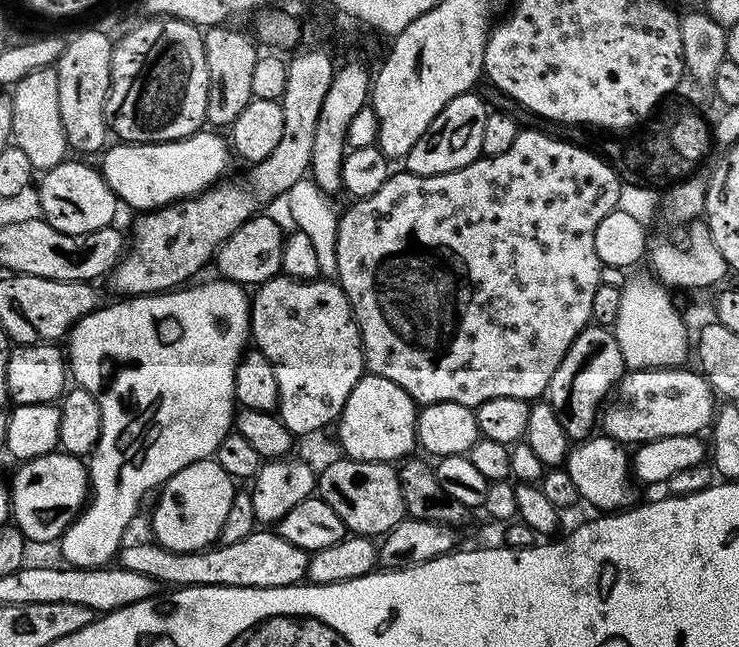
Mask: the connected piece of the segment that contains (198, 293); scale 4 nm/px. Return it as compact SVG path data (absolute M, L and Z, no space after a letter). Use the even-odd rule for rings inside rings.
M215 278L209 284L196 284L181 286L171 292L158 292L155 296L133 296L131 298L120 298L107 308L101 306L95 308L90 314L73 326L72 331L66 337L66 363L70 369L70 376L79 387L85 388L98 402L102 410L102 434L98 438L98 446L87 457L86 467L88 469L88 483L91 496L85 503L79 516L73 520L72 525L64 531L64 535L58 541L60 552L64 555L63 563L74 568L103 568L109 562L117 559L117 552L125 543L124 531L128 523L136 516L139 510L139 500L148 491L159 489L178 470L186 470L199 460L215 457L222 438L233 431L234 421L238 411L236 394L234 392L234 370L238 366L240 357L244 355L250 344L250 333L252 330L252 309L250 307L250 296L241 285L232 283L223 278Z

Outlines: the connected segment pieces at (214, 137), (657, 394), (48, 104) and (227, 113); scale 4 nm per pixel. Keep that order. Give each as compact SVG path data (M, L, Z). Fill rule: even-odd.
M201 130L165 144L116 142L103 153L104 161L99 161L98 167L117 201L125 200L135 210L163 208L165 204L175 204L187 196L205 192L227 173L224 171L228 168L230 144L219 135L223 136L216 130Z
M687 366L638 368L625 371L620 383L616 385L602 412L602 432L605 436L613 436L625 446L639 446L645 440L654 438L670 438L674 434L695 436L703 433L714 419L714 409L718 397L708 381L699 371L686 368Z
M55 67L35 69L18 81L10 92L12 98L11 143L30 157L37 173L48 172L69 155L66 134L62 130L62 114L58 114L58 74Z
M208 26L203 29L206 70L208 71L207 123L227 129L252 101L254 62L258 55L257 41L251 35L229 26ZM217 124L217 125L216 125Z

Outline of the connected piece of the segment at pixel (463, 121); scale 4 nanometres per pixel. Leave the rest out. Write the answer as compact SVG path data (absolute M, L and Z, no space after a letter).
M475 91L463 92L451 100L443 110L430 122L426 134L414 142L406 157L407 171L419 176L446 174L479 160L482 155L482 130L486 127L489 114L488 105L484 104Z

